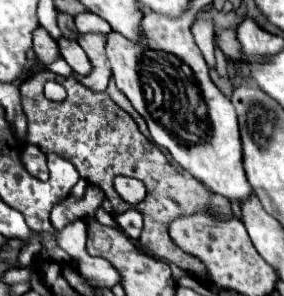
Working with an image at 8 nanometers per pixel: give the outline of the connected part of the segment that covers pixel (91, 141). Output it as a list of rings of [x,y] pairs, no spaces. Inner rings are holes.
[[[44,70],[30,76],[22,84],[20,94],[28,118],[30,144],[38,146],[42,152],[56,152],[58,156],[70,160],[84,180],[104,190],[116,214],[130,208],[138,210],[144,218],[144,230],[138,238],[138,246],[148,248],[154,256],[168,260],[168,264],[174,264],[184,272],[202,272],[202,264],[198,264],[198,260],[194,260],[192,256],[186,256],[170,240],[170,236],[166,236],[166,224],[170,224],[174,216],[182,216],[182,212],[208,210],[218,212],[218,216],[232,216],[230,202],[224,196],[210,194],[196,178],[186,176],[170,166],[166,156],[146,136],[140,134],[136,122],[126,116],[126,112],[122,112],[106,92],[92,92],[76,82],[72,76],[58,76]],[[48,80],[54,80],[66,88],[68,96],[64,102],[50,102],[44,96],[44,84]],[[114,176],[130,176],[142,180],[146,186],[146,198],[136,206],[126,204],[112,186]]]

